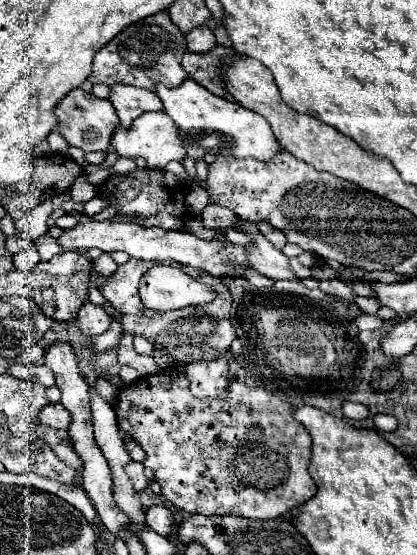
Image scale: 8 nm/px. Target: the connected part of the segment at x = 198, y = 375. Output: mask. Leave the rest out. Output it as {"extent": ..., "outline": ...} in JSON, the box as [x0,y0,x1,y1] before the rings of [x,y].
{"extent":[182,361,227,397],"outline":[[[194,361],[182,367],[195,397],[217,397],[227,389],[227,361]]]}

